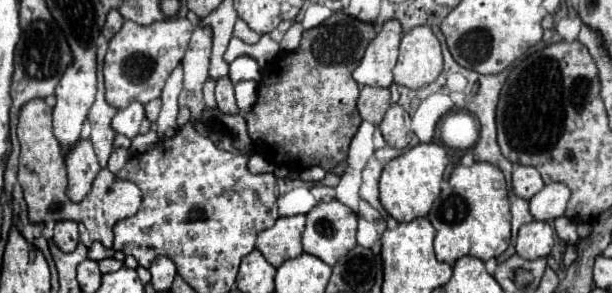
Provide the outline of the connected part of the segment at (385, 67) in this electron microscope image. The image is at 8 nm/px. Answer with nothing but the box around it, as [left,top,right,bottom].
[353,20,407,88]

